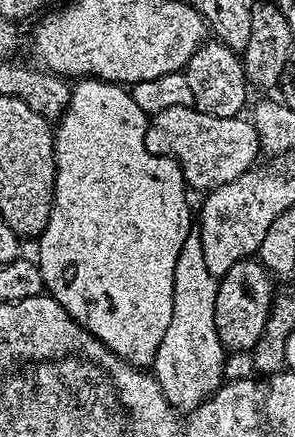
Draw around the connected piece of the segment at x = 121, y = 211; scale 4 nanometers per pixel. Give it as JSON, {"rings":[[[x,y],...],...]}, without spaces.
{"rings":[[[80,79],[70,90],[72,93],[64,114],[54,125],[52,142],[56,156],[56,189],[52,193],[50,219],[38,238],[38,264],[42,271],[44,288],[47,296],[53,297],[83,329],[90,331],[90,335],[94,335],[106,348],[114,351],[114,355],[123,357],[134,366],[148,367],[156,360],[158,343],[162,343],[162,335],[166,335],[166,327],[170,327],[170,315],[174,311],[174,267],[178,263],[182,243],[186,243],[189,233],[194,229],[194,209],[188,206],[190,190],[184,184],[182,171],[173,157],[162,157],[146,147],[149,114],[144,113],[138,103],[134,103],[131,92],[125,86],[113,85],[111,81]]]}

